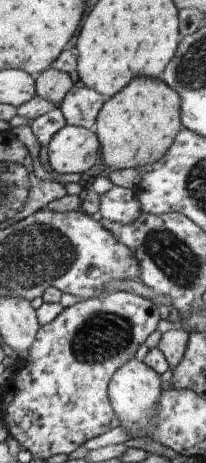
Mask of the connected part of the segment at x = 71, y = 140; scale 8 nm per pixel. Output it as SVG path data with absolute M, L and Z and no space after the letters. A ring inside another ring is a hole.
M65 125L48 145L50 167L56 173L85 173L97 161L99 141L93 131Z

